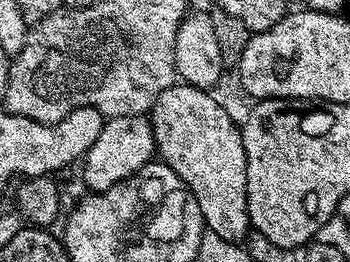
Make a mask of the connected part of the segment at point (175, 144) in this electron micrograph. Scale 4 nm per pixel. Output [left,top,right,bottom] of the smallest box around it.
[149,83,252,243]

